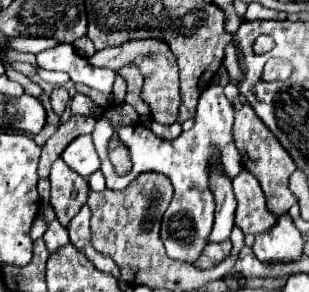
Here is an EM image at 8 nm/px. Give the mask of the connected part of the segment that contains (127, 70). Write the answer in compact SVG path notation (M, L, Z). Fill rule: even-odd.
M125 65L117 71L125 83L127 83L127 95L125 95L125 103L129 103L131 107L135 107L135 111L139 113L139 117L150 116L149 106L139 97L139 91L143 85L143 76L135 65Z

